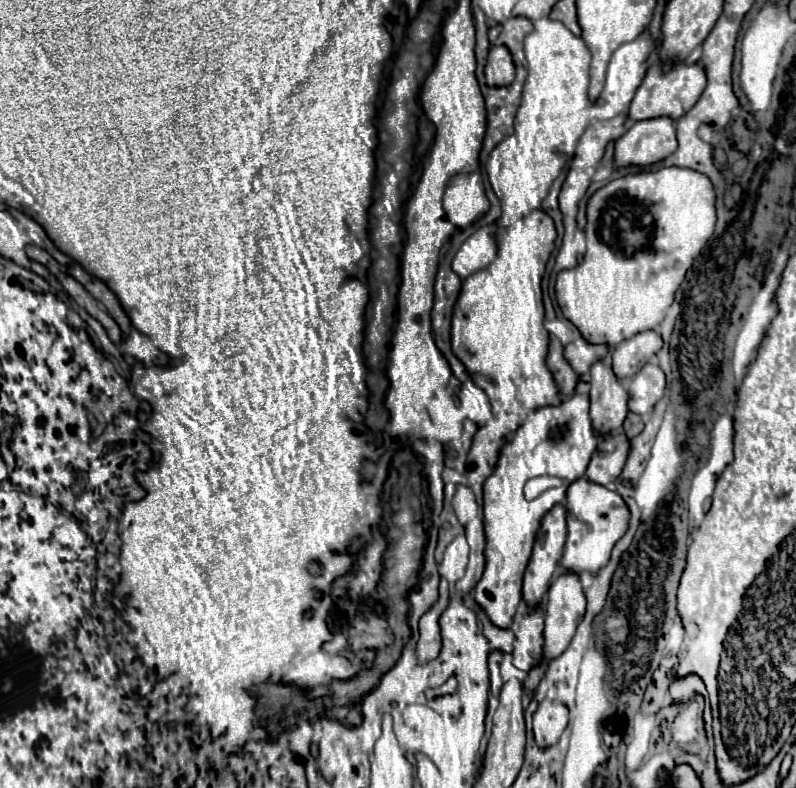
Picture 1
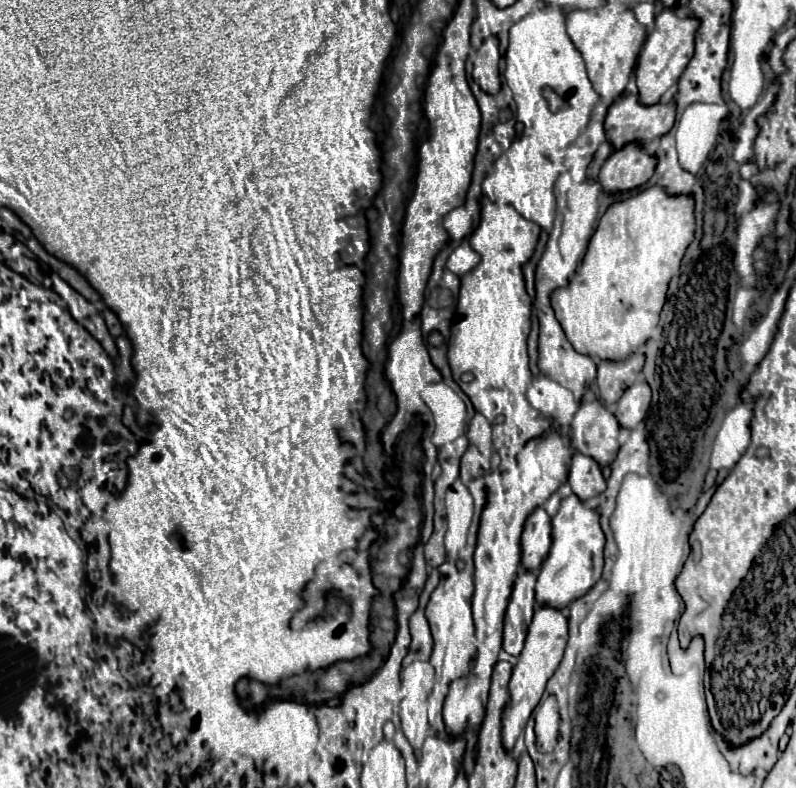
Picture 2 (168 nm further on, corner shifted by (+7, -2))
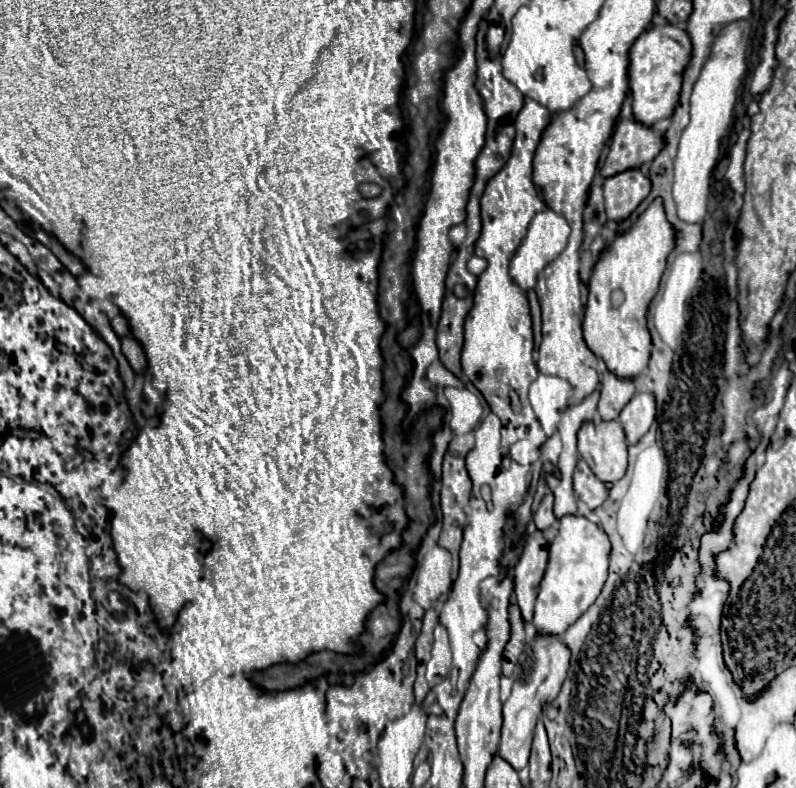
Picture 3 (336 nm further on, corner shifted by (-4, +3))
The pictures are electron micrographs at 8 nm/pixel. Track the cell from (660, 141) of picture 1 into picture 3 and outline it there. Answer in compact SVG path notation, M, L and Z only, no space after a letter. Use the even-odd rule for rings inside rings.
M626 170L604 182L604 206L610 222L626 220L648 196L650 182L640 170Z

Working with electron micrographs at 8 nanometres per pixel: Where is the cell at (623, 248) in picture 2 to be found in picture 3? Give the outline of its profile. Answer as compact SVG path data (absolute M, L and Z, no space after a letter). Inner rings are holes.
M656 198L656 202L640 214L636 224L606 248L606 254L594 266L588 282L588 304L584 310L584 340L596 356L602 356L608 370L618 378L634 380L648 368L652 340L646 328L646 310L658 292L658 284L672 248L674 230L664 218L660 198ZM614 290L624 294L620 304L612 302Z

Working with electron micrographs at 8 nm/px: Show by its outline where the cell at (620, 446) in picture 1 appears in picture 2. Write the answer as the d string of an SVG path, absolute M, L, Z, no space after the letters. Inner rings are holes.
M575 453L571 459L571 471L569 471L569 481L573 493L581 499L587 501L599 493L605 491L605 477L601 471L601 465L583 453Z

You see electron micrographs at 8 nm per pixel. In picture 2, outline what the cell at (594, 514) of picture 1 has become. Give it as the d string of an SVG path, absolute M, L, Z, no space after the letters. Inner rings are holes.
M569 495L561 501L559 513L553 517L553 545L539 569L535 599L541 605L563 609L573 599L579 599L601 579L603 571L603 547L605 533L599 525L597 509L585 507L585 503L577 495Z

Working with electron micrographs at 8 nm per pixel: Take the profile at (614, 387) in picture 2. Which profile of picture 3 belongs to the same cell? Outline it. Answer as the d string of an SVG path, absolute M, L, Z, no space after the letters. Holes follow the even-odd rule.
M606 370L602 374L602 390L600 390L600 402L598 402L600 418L606 422L616 420L620 410L630 402L632 396L634 396L634 382L616 378Z

